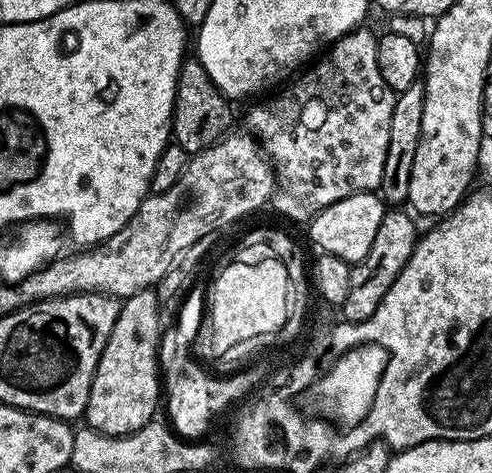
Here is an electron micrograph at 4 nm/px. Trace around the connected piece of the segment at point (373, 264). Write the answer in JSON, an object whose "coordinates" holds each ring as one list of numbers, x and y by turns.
{"coordinates":[[399,207,384,212,381,219,381,227,377,227,377,236,373,238,373,247,369,247,369,255,365,259,354,262,351,270,351,282,349,283,348,295,341,306,342,320,364,321,381,307,381,299,385,299,385,291,393,287,393,279,401,275,401,267,409,263,409,255,415,250,417,232,415,233,416,218,410,212,402,213]]}

